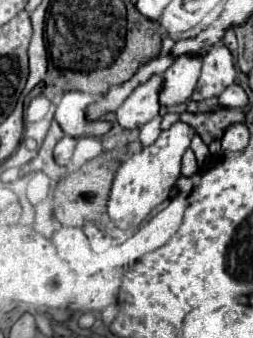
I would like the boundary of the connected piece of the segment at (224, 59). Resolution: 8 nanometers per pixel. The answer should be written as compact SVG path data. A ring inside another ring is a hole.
M212 46L204 56L204 66L192 100L206 100L220 96L236 78L232 54L226 46Z

